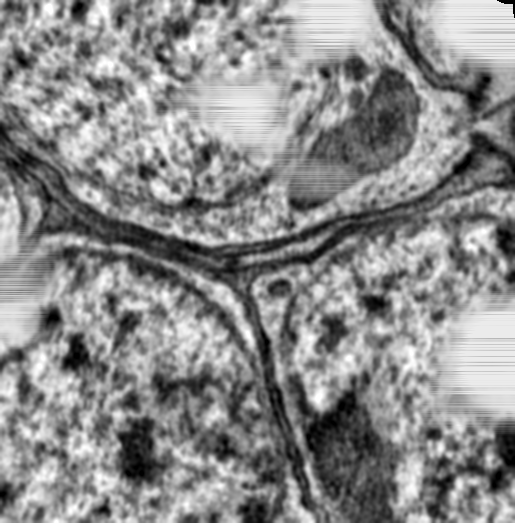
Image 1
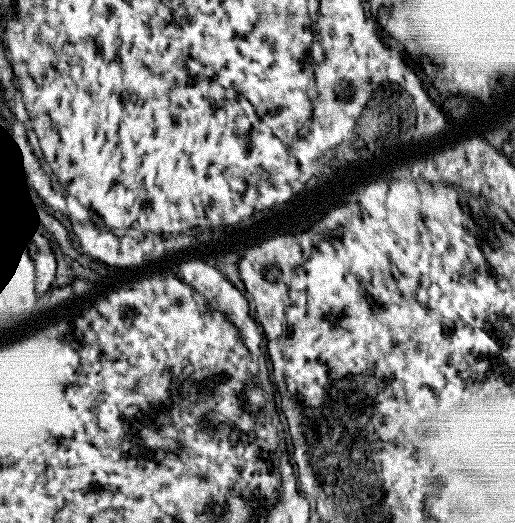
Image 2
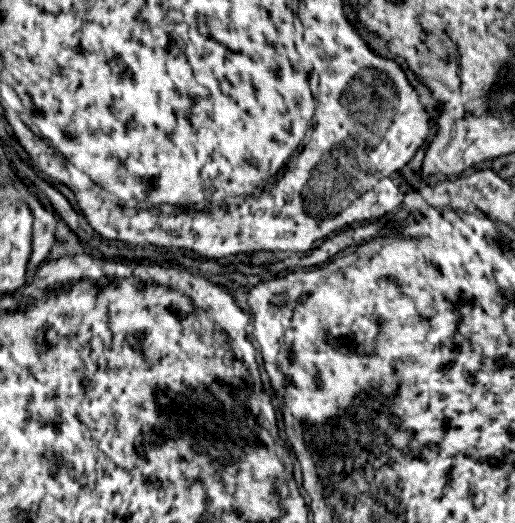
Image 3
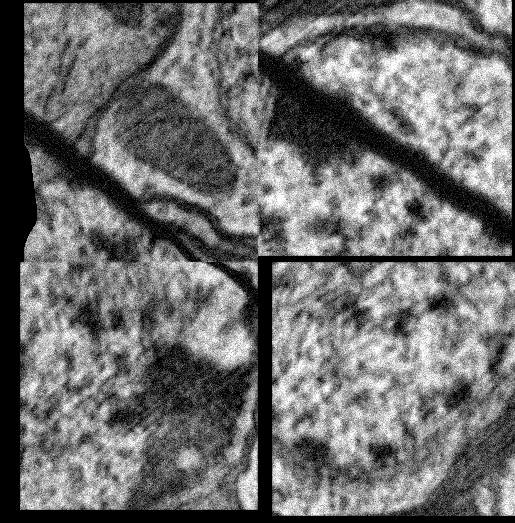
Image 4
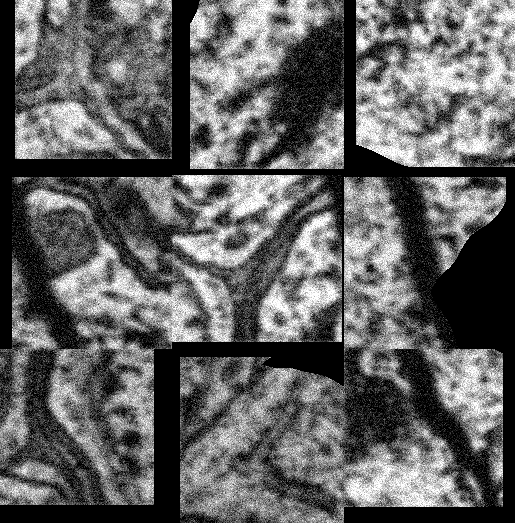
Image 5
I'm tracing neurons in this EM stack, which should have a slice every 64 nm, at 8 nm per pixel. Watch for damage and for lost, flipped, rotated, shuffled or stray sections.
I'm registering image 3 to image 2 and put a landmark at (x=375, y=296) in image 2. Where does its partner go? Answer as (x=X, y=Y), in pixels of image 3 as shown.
(x=377, y=319)

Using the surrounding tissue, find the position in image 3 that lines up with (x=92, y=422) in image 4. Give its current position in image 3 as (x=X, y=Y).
(x=462, y=444)

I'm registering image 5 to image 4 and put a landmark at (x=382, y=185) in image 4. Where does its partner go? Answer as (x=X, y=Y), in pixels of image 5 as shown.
(x=235, y=102)

